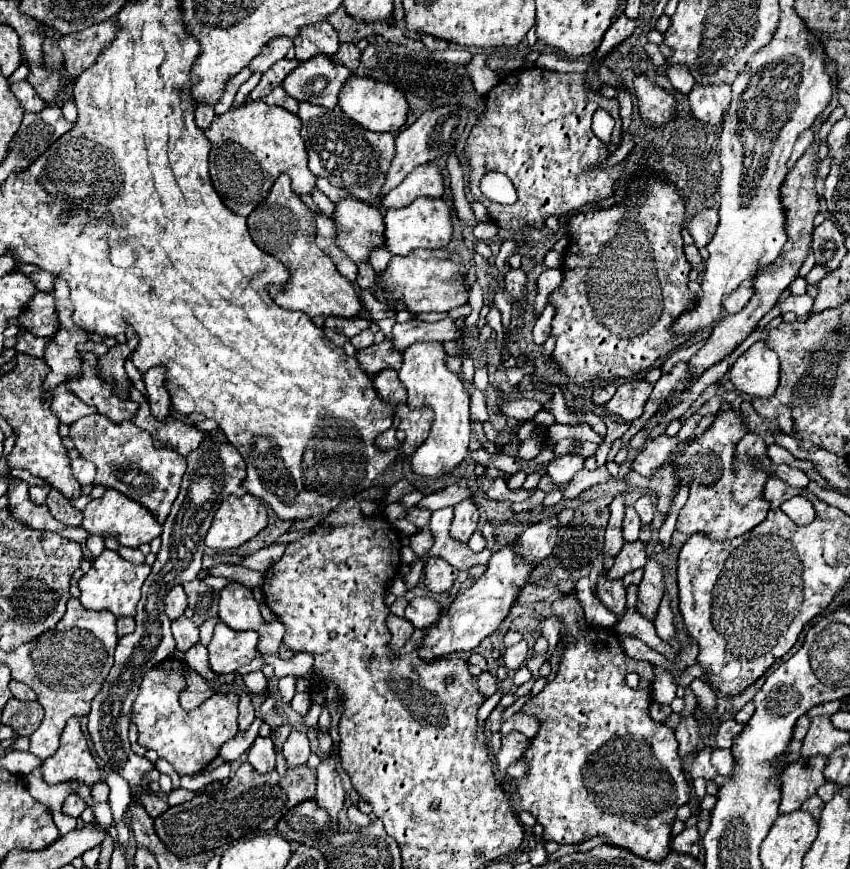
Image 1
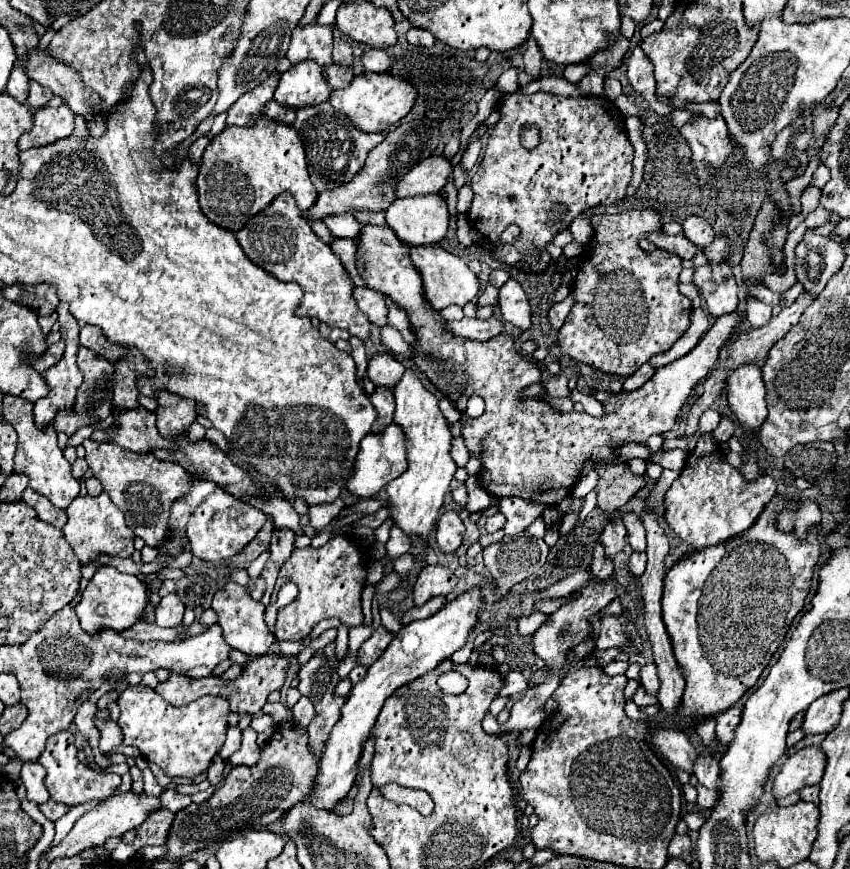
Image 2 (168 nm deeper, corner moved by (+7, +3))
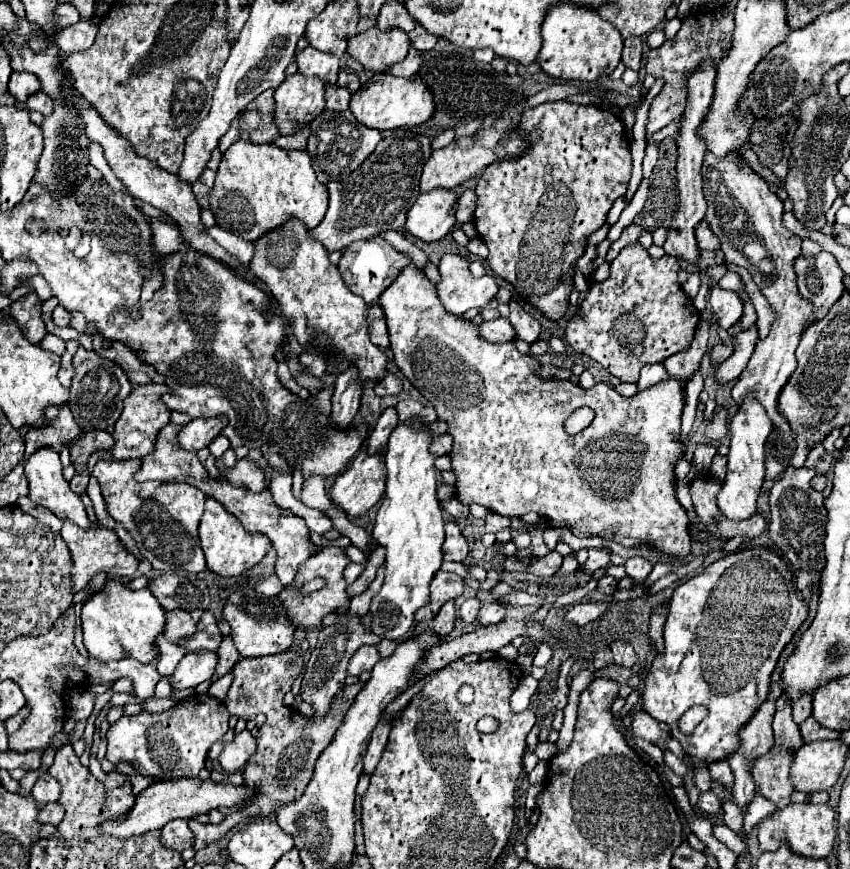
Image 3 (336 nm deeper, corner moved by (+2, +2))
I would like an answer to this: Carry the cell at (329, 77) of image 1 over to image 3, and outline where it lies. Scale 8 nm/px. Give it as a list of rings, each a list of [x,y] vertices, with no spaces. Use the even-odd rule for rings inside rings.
[[[302,74],[288,76],[274,92],[274,122],[302,126],[324,110],[324,82]]]

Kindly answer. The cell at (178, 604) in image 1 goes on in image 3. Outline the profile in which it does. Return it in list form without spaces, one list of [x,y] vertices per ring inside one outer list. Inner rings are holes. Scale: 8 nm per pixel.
[[[172,610],[166,612],[166,630],[164,636],[168,642],[178,644],[180,640],[192,638],[196,632],[196,622],[192,620],[192,616],[184,610]]]

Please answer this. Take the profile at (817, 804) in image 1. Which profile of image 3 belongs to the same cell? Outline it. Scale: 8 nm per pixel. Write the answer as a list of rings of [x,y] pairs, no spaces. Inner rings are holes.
[[[770,748],[770,752],[762,754],[756,760],[748,760],[750,776],[756,784],[756,790],[770,802],[774,802],[778,808],[784,808],[790,804],[790,794],[794,792],[790,784],[790,764],[792,754],[780,754],[776,748]]]

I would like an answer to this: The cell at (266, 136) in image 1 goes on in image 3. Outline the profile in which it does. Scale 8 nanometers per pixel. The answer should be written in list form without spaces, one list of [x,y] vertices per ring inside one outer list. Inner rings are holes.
[[[238,140],[222,156],[216,184],[210,192],[210,210],[214,212],[216,226],[248,242],[258,240],[258,236],[286,224],[290,218],[298,218],[312,230],[322,222],[326,208],[328,190],[324,184],[318,186],[316,172],[306,152],[286,152],[274,144],[252,144],[246,140]]]

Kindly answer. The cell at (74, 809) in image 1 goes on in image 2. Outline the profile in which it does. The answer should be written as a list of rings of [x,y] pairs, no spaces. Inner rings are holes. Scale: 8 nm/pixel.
[[[49,799],[47,803],[43,803],[43,805],[39,805],[39,809],[43,811],[43,815],[45,815],[49,821],[57,821],[57,819],[61,819],[61,817],[69,811],[69,807],[65,807],[63,803],[53,803],[51,799]]]

